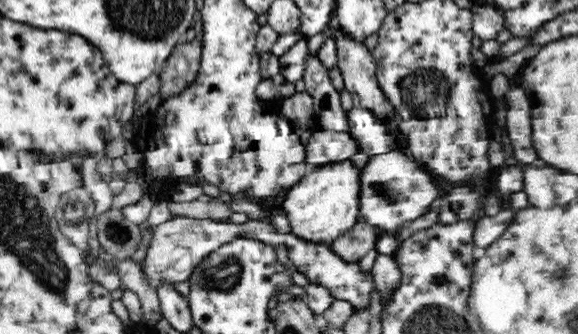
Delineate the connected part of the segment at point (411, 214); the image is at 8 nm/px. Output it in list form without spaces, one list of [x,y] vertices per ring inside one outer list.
[[[400,149],[370,157],[365,168],[361,169],[360,214],[381,234],[392,233],[425,216],[433,210],[440,196],[441,182],[437,176]]]

